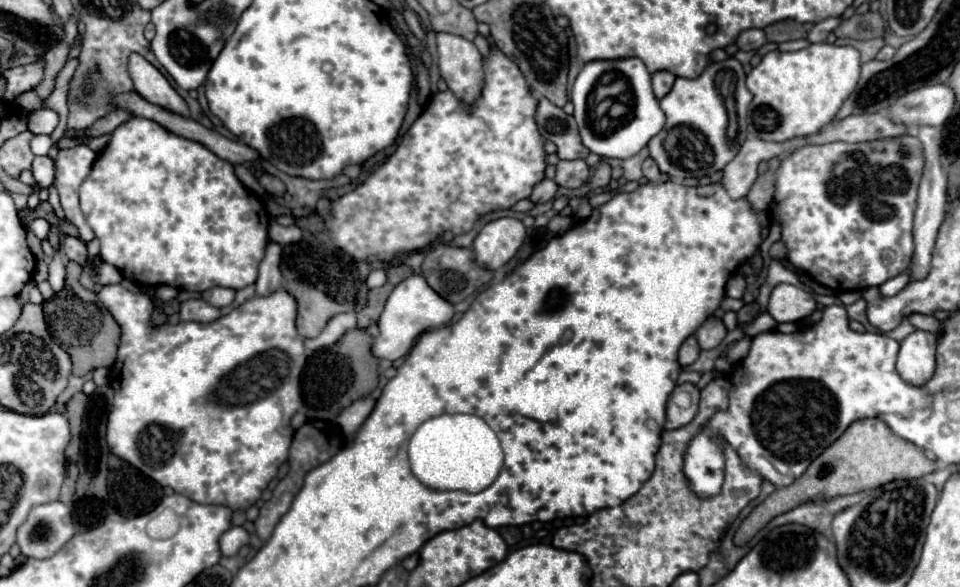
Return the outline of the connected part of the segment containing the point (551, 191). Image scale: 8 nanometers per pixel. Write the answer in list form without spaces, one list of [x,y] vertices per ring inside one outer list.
[[[544,179],[542,183],[536,185],[536,189],[532,191],[530,199],[534,203],[546,203],[546,201],[550,201],[550,199],[556,197],[556,191],[558,191],[558,185],[552,179]]]

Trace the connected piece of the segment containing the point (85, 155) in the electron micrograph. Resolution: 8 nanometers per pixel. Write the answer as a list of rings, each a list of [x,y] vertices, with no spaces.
[[[76,145],[72,149],[60,149],[56,159],[56,189],[60,195],[60,205],[68,221],[78,227],[78,235],[84,243],[94,239],[94,231],[88,227],[80,207],[78,207],[78,187],[88,177],[96,153],[86,145]]]

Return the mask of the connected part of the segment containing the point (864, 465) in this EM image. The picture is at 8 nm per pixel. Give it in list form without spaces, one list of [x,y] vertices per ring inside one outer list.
[[[860,419],[844,431],[836,443],[832,443],[808,471],[796,483],[776,489],[772,495],[768,495],[738,527],[734,535],[734,545],[742,547],[746,545],[764,525],[768,525],[776,515],[782,515],[784,511],[790,511],[792,507],[798,507],[800,503],[816,501],[820,499],[834,499],[836,495],[852,495],[860,493],[862,489],[880,487],[884,483],[896,481],[896,479],[920,479],[936,469],[936,463],[928,459],[922,449],[918,449],[914,443],[894,435],[888,425],[880,419]]]

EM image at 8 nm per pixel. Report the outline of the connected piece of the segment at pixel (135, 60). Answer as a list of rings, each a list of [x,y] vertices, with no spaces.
[[[132,53],[128,57],[128,71],[134,81],[134,89],[146,101],[162,105],[180,115],[188,115],[188,107],[186,107],[184,99],[174,91],[174,87],[168,83],[168,79],[142,55]]]

